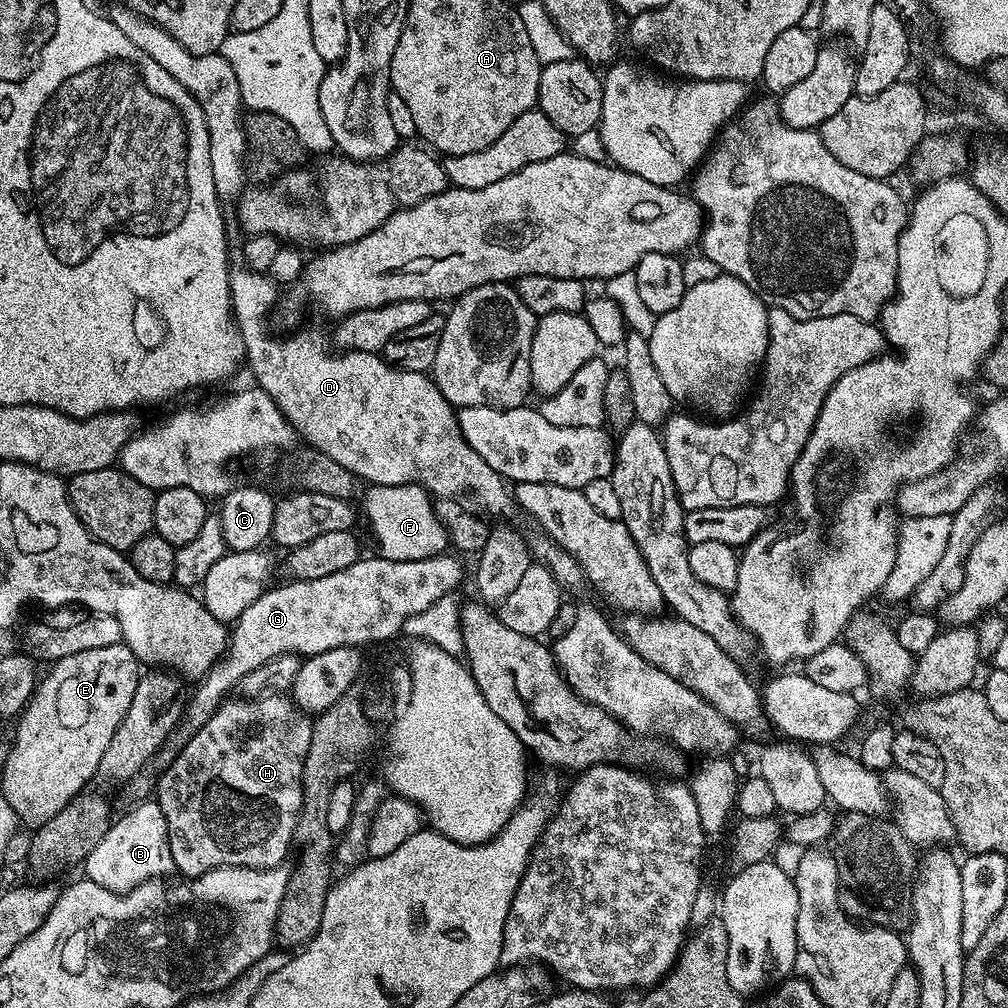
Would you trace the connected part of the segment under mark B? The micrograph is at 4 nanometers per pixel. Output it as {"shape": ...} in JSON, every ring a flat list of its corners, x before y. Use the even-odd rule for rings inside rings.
{"shape":[[154,798,136,804,124,817,113,819,106,834,88,857,82,861,83,875,111,892,129,892,147,880,168,878,176,872,174,854,170,854,170,838,166,814]]}

